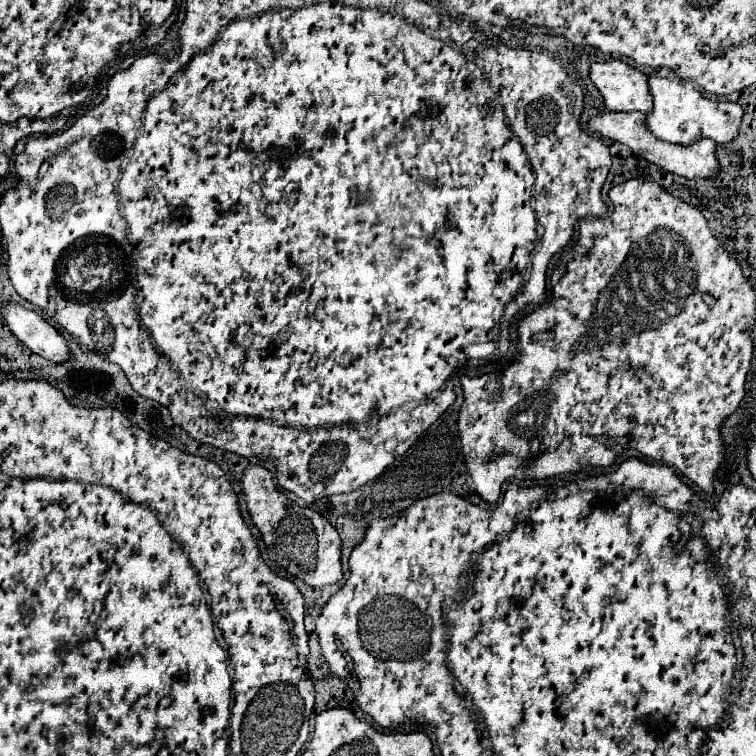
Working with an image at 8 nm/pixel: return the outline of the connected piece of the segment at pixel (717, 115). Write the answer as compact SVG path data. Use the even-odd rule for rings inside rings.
M650 75L648 89L652 95L652 111L646 115L646 129L660 141L688 145L698 137L710 137L716 143L730 143L738 135L742 107L732 101L712 101L696 91L690 83L678 83Z

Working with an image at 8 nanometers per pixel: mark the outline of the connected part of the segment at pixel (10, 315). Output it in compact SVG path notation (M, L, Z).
M2 303L2 319L8 329L34 353L54 363L62 363L70 357L64 337L38 313L18 303Z

